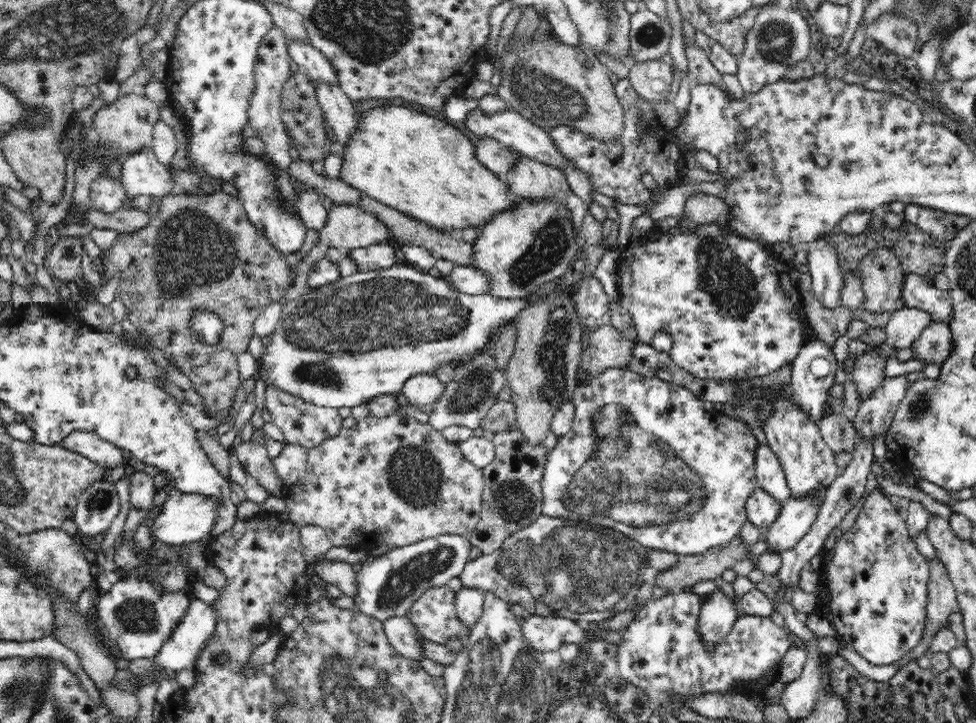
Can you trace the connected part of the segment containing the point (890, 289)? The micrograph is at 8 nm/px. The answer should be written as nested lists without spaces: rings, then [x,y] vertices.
[[[892,249],[870,252],[859,262],[866,300],[862,308],[868,312],[890,312],[901,307],[902,267]]]

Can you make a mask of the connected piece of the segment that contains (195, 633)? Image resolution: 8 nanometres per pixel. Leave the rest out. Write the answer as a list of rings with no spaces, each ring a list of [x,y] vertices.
[[[200,599],[192,601],[186,616],[171,632],[158,654],[152,658],[156,676],[162,669],[193,669],[194,659],[203,642],[216,628],[216,609]]]

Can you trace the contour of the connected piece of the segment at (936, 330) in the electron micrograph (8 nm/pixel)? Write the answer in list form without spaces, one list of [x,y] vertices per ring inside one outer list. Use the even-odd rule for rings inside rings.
[[[933,321],[914,343],[914,359],[942,366],[952,352],[952,330],[949,323]]]

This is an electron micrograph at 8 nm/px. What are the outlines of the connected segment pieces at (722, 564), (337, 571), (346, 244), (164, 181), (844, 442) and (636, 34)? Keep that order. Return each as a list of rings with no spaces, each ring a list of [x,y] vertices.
[[[738,536],[726,546],[712,547],[702,554],[679,555],[674,566],[659,572],[655,584],[667,592],[675,592],[704,579],[718,578],[738,560],[748,558],[748,547]]]
[[[321,559],[316,561],[314,568],[325,584],[336,585],[346,596],[353,597],[357,593],[357,573],[351,564]]]
[[[334,204],[327,210],[326,224],[319,230],[319,240],[316,245],[308,252],[306,258],[301,260],[297,270],[296,276],[285,292],[285,294],[278,300],[281,306],[288,301],[294,300],[308,289],[307,278],[308,272],[314,268],[314,264],[324,258],[328,248],[338,248],[342,251],[352,250],[378,243],[388,242],[392,238],[389,228],[376,216],[364,211],[362,207],[356,205],[336,205]]]
[[[144,147],[125,156],[121,183],[127,196],[124,202],[126,207],[136,196],[162,198],[172,194],[174,188],[168,165],[157,159],[153,147]]]
[[[824,415],[817,425],[826,444],[836,454],[855,448],[856,428],[844,415]]]
[[[646,8],[631,14],[631,30],[629,32],[629,47],[631,56],[637,62],[660,59],[668,54],[668,44],[672,38],[672,26],[668,20],[658,16]]]

